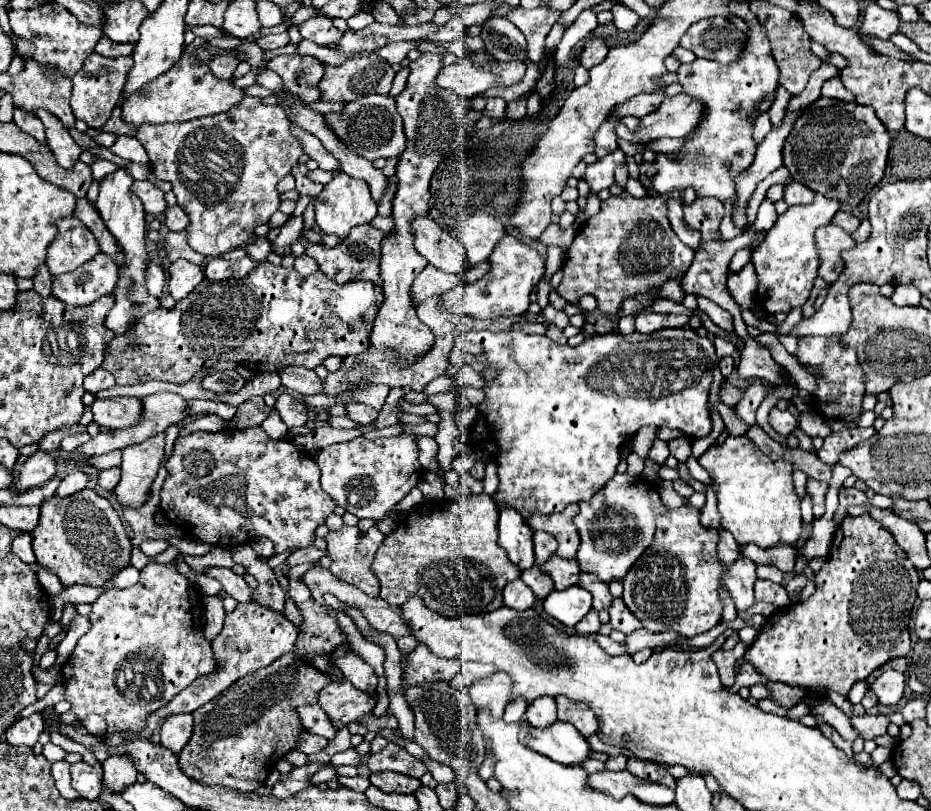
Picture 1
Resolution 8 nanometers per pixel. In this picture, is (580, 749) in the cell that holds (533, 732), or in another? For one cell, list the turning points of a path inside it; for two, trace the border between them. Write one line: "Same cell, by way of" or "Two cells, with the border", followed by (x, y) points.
Same cell, by way of (535, 733), (552, 746)

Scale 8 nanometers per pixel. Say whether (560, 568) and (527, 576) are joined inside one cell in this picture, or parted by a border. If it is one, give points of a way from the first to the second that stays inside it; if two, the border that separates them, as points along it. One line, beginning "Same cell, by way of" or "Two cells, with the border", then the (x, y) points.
Two cells, with the border (540, 567), (541, 570), (546, 575), (549, 575), (552, 578), (552, 581), (554, 581), (555, 590)

